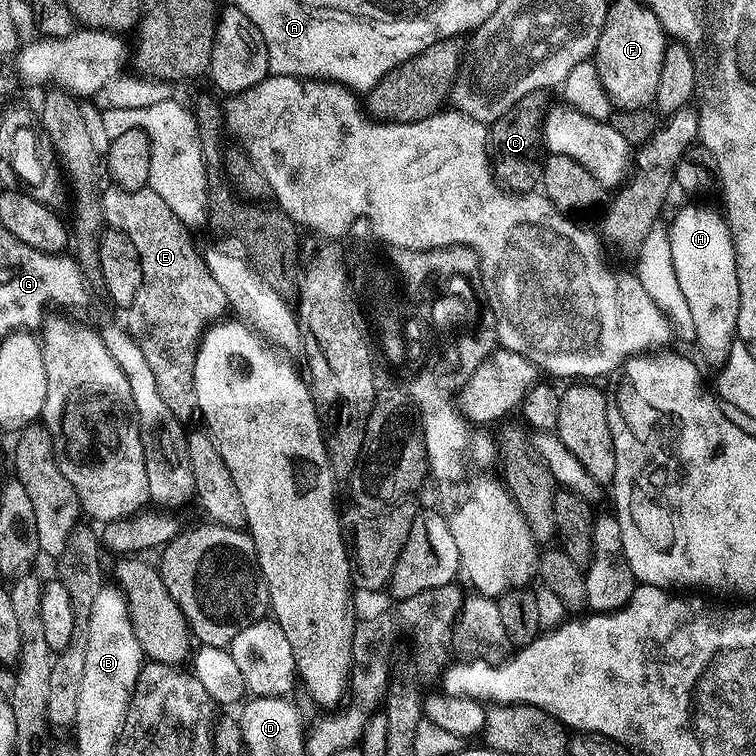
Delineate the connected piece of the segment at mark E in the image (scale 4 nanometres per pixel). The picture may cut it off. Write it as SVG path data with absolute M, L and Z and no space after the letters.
M108 186L101 193L101 217L107 227L128 236L142 270L142 283L136 294L146 316L156 326L184 322L184 332L203 332L208 322L221 319L228 310L227 298L205 264L201 251L194 248L189 229L181 223L158 194L145 186L126 190Z

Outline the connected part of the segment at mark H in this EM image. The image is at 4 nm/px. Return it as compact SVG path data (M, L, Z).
M688 204L672 220L670 227L672 266L690 306L694 340L700 343L710 363L720 366L731 357L738 326L738 266L736 246L727 219L712 208Z

